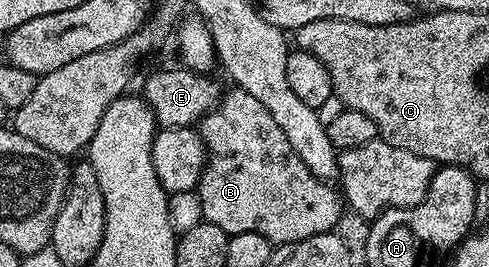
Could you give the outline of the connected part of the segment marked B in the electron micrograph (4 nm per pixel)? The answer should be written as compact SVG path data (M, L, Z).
M233 86L222 95L217 105L199 122L201 141L205 144L205 169L201 171L201 180L196 191L199 202L203 204L203 221L219 226L227 235L263 234L269 243L276 246L299 242L315 234L332 232L341 220L343 200L336 187L321 180L291 150L291 142L279 130L279 125L271 114L267 114L259 98L251 98L243 89Z

